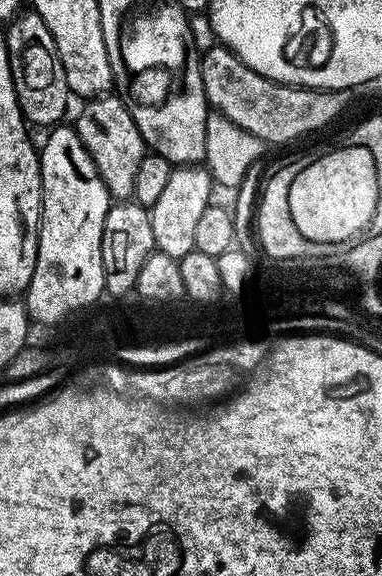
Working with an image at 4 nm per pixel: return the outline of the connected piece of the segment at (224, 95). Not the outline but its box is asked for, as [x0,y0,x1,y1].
[200,44,350,144]

